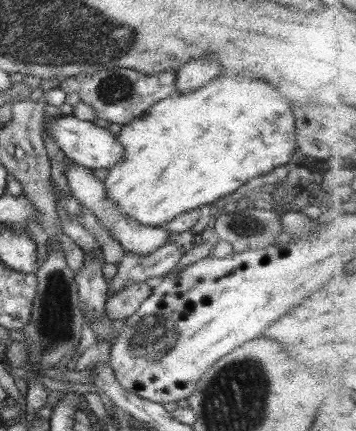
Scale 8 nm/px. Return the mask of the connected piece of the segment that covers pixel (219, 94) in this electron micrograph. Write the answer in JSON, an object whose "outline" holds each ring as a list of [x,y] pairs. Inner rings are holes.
{"outline":[[[218,76],[196,91],[186,92],[186,94],[175,92],[158,100],[150,105],[144,113],[141,113],[140,117],[134,117],[129,123],[123,124],[116,135],[116,142],[120,142],[124,151],[122,151],[120,159],[108,167],[108,173],[103,180],[104,194],[122,214],[126,214],[128,218],[132,218],[138,224],[153,227],[164,227],[166,222],[170,222],[174,216],[182,212],[204,209],[204,206],[207,207],[213,200],[234,192],[238,186],[242,186],[250,178],[262,176],[277,166],[284,166],[297,150],[296,144],[294,144],[294,114],[290,112],[286,98],[282,98],[272,86],[268,86],[260,80],[250,80],[250,78],[242,78],[242,76]]]}

